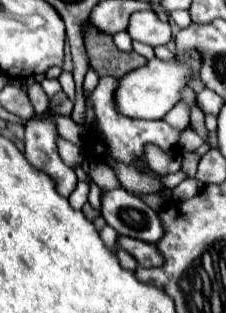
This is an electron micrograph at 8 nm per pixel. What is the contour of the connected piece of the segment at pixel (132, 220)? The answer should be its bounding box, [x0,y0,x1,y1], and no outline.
[102,188,164,244]

